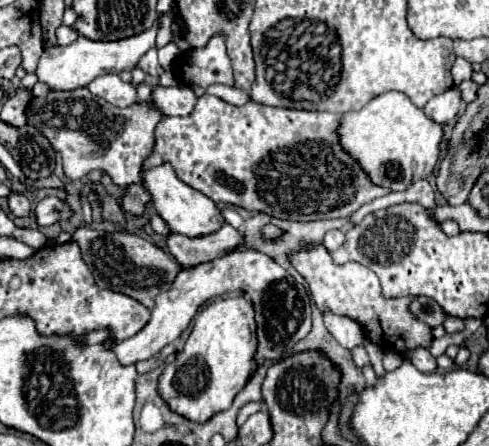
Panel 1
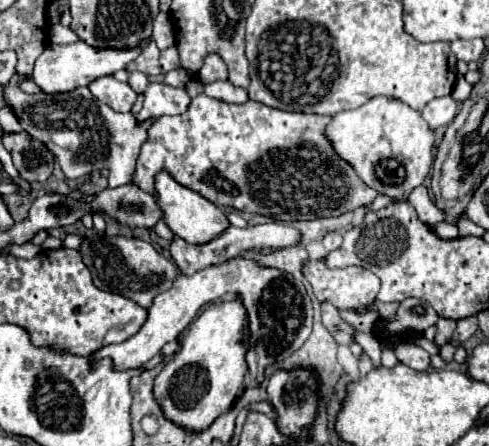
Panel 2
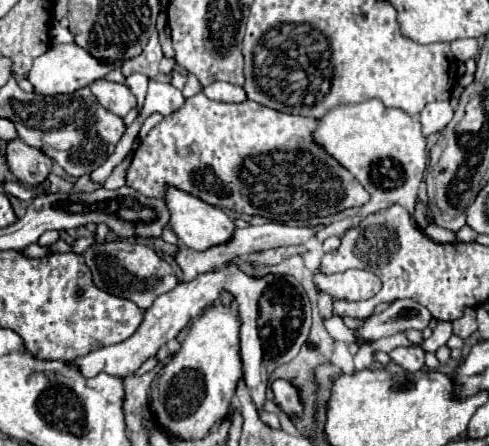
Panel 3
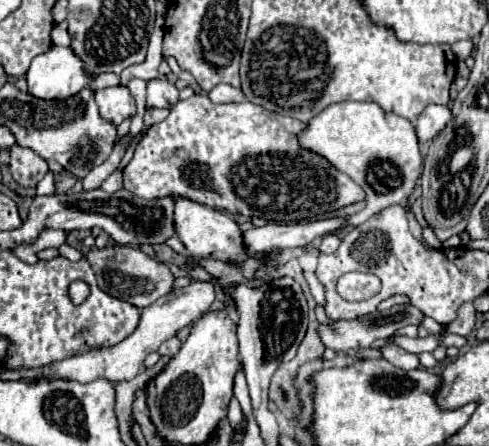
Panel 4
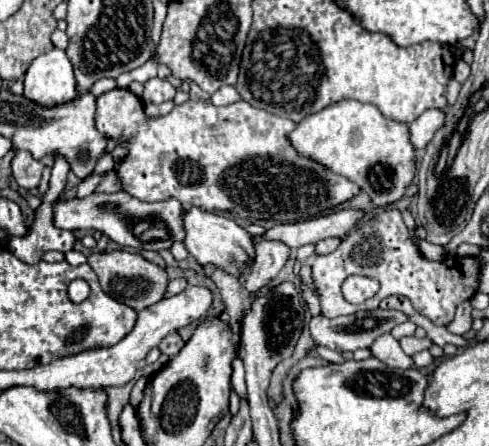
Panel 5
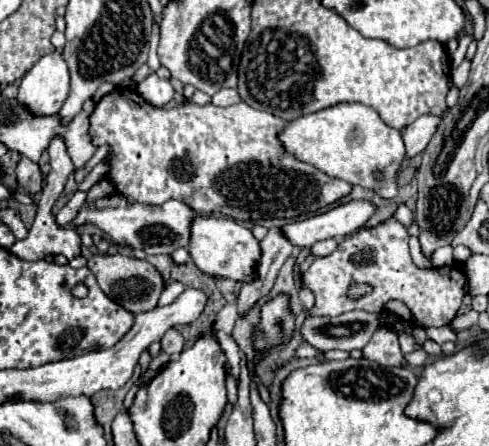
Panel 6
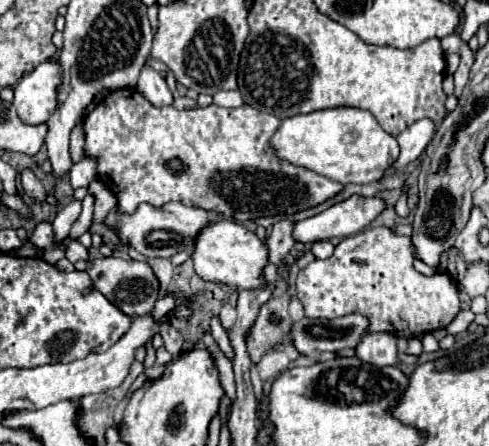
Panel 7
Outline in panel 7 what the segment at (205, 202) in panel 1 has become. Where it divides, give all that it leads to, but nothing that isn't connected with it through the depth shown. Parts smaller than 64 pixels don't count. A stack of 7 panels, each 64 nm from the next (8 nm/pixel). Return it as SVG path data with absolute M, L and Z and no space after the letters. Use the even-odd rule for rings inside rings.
M220 220L200 230L200 236L196 236L192 260L194 260L196 274L204 280L212 280L220 284L234 284L238 290L242 288L254 290L264 284L262 268L268 262L268 250L264 242L258 240L256 234L246 230L242 224L234 220Z

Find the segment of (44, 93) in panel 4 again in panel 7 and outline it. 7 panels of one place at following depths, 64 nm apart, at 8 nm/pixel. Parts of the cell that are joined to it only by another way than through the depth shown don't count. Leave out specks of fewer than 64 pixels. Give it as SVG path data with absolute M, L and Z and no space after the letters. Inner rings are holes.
M52 58L22 76L22 80L14 86L12 102L22 122L42 124L52 116L58 104L58 88L62 78L62 64Z

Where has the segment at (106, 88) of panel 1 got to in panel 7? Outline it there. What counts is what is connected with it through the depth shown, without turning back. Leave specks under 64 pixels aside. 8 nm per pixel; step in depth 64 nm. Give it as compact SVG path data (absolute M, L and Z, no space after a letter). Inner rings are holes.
M126 88L110 92L86 116L86 154L98 158L98 178L116 194L122 212L134 212L142 202L162 206L178 200L186 206L216 210L236 222L256 220L258 216L292 216L334 198L344 186L318 172L278 158L270 138L280 122L280 118L258 112L248 104L238 108L220 108L216 104L190 110L176 110L174 106L156 108L138 90Z

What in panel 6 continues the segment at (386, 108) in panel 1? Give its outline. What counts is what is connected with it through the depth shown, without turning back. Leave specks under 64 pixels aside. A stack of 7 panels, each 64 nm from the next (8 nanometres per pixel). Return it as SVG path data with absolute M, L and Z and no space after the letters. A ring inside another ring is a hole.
M342 102L320 112L292 120L280 132L282 146L302 162L316 166L328 176L342 178L350 184L360 184L380 198L398 196L398 176L406 156L402 130L380 120L374 108L356 102ZM448 245L436 249L430 262L434 267L451 266L454 263L453 247Z

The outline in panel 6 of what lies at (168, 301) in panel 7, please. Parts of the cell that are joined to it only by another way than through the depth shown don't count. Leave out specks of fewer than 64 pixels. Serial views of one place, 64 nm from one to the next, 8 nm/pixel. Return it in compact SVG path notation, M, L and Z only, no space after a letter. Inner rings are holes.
M173 282L172 284L167 285L158 301L158 306L165 306L176 300L176 298L184 291L184 286L180 282Z

